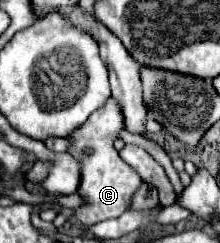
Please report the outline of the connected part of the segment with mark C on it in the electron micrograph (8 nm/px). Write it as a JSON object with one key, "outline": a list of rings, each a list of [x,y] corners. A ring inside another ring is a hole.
{"outline":[[[110,96],[108,104],[104,104],[104,108],[92,112],[92,116],[86,120],[86,124],[76,128],[76,132],[72,132],[72,136],[68,136],[70,138],[68,154],[80,162],[80,186],[78,186],[76,194],[84,198],[84,204],[74,208],[74,216],[76,216],[76,222],[82,226],[92,226],[96,222],[116,218],[122,212],[126,212],[132,202],[132,196],[144,182],[136,170],[132,170],[128,164],[122,162],[120,154],[114,148],[114,142],[120,138],[122,130],[126,130],[122,108]],[[86,148],[92,148],[94,154],[86,156],[84,154]]]}

